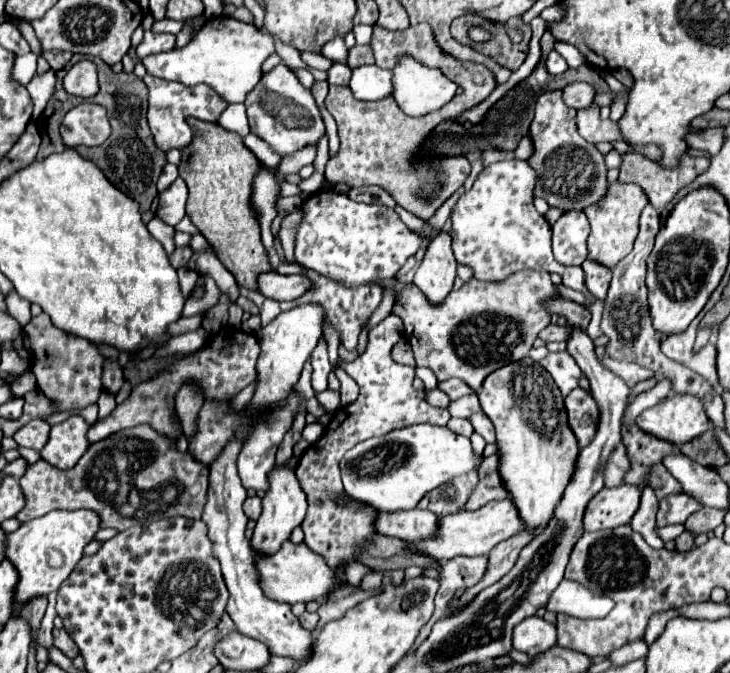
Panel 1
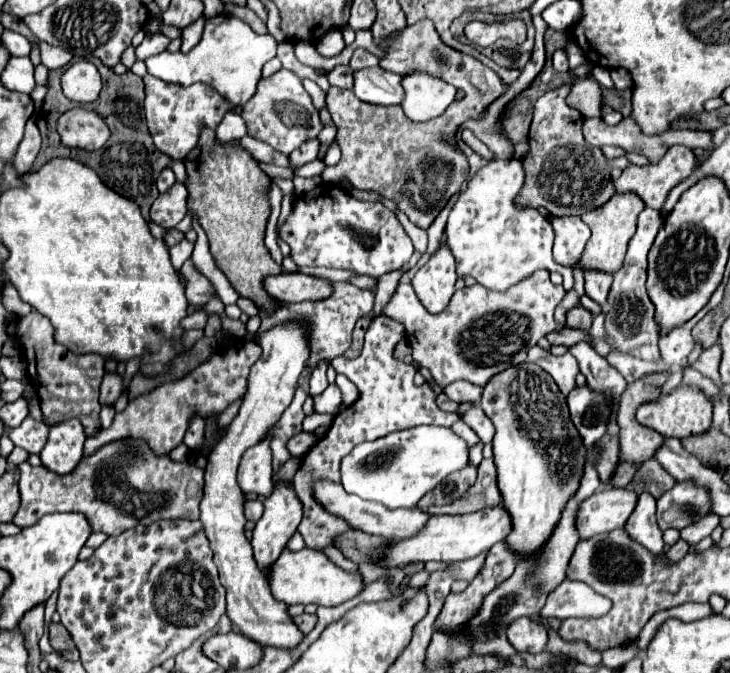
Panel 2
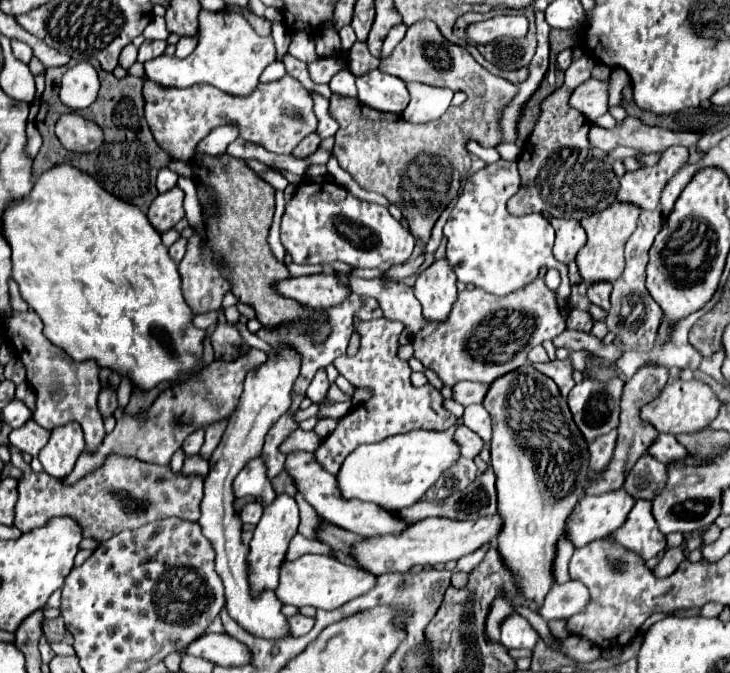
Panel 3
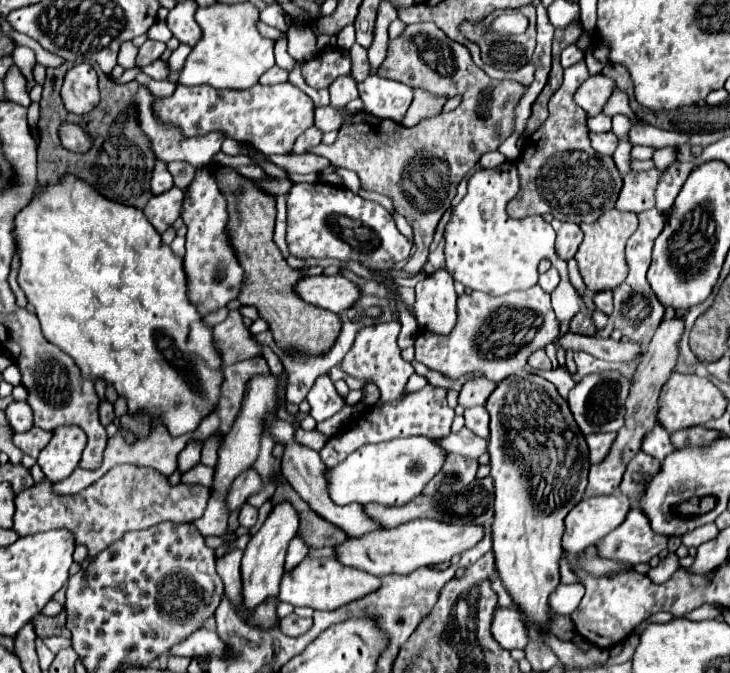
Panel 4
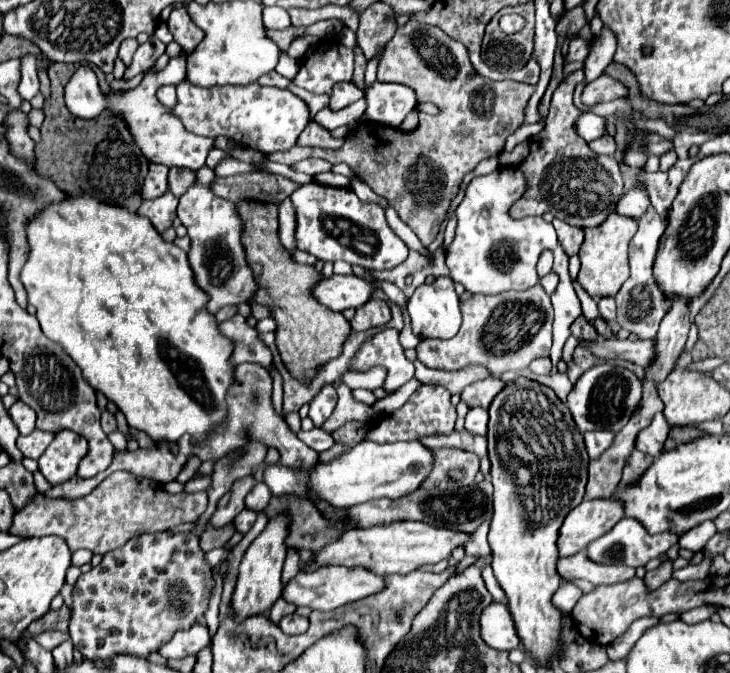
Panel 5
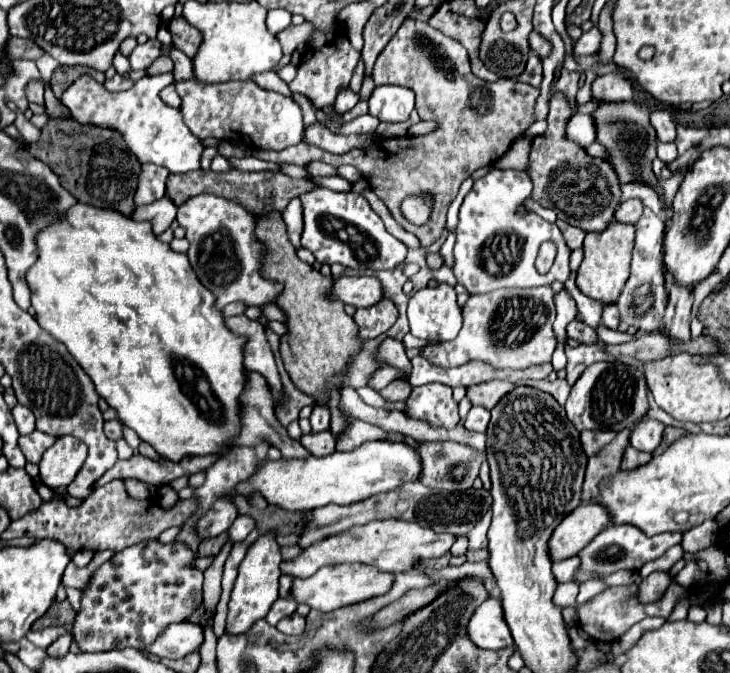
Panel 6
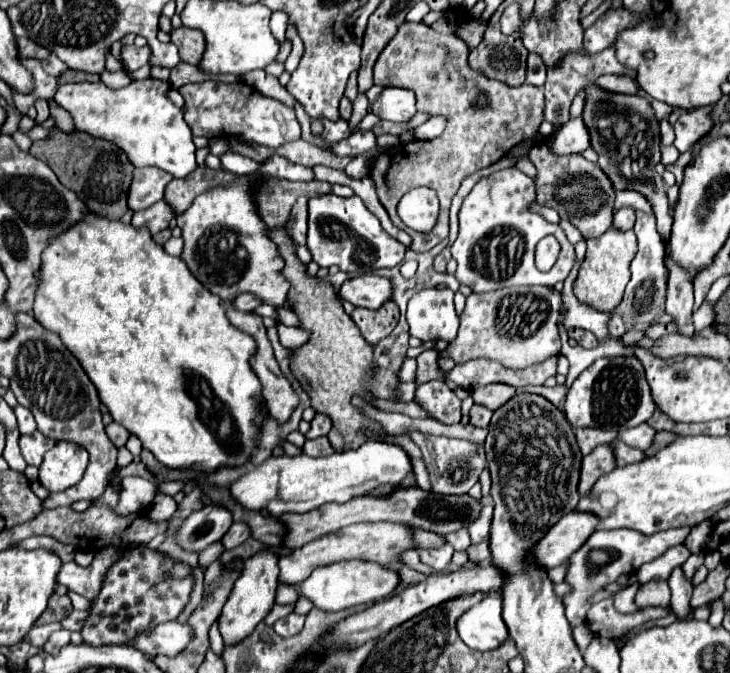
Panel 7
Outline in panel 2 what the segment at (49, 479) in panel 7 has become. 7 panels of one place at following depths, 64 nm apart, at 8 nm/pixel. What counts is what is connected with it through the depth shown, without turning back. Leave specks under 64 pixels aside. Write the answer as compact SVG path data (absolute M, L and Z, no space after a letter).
M76 418L50 428L48 442L40 452L42 464L60 476L72 472L82 458L84 440L86 440L84 428Z

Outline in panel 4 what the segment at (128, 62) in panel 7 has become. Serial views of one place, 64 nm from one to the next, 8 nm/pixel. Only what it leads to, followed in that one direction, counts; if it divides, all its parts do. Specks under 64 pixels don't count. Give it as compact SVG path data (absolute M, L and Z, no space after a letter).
M146 40L142 46L140 46L140 52L136 56L136 66L138 68L144 68L148 64L152 64L154 60L158 60L162 56L162 52L166 50L166 44L164 42L154 42L154 40Z

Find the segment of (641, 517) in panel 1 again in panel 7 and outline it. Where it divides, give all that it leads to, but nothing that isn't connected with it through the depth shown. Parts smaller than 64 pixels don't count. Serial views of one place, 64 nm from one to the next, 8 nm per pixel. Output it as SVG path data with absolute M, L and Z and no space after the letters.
M674 528L666 532L658 532L652 536L644 536L640 532L632 530L598 530L594 532L584 546L580 546L568 560L568 570L564 576L564 582L570 584L572 592L564 596L564 606L566 606L566 618L570 620L572 626L584 624L584 616L588 614L588 608L592 608L590 598L604 590L608 584L616 582L622 574L632 574L636 572L644 562L650 562L658 558L664 550L684 544L686 536L690 534L692 528Z

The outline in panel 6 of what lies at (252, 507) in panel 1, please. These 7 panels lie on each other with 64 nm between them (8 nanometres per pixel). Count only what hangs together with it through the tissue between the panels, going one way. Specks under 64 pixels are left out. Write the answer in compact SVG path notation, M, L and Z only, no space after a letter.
M238 516L234 524L228 528L228 540L232 544L244 542L252 530L254 530L254 520L250 516Z

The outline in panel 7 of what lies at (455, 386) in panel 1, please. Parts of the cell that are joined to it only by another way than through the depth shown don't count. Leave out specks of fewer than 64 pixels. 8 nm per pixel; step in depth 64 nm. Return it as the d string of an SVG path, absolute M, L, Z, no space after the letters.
M488 384L488 386L480 386L480 388L470 390L470 396L474 398L474 402L482 404L490 410L500 408L500 404L506 404L514 394L516 394L516 390L506 384Z

